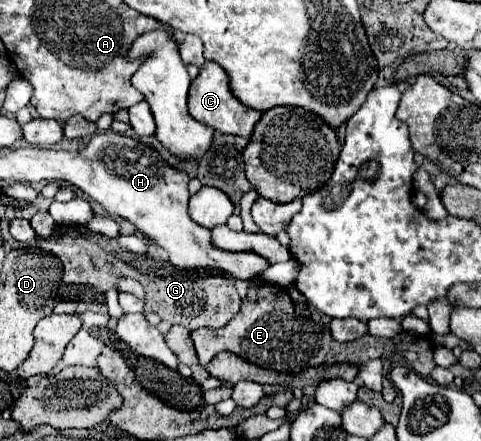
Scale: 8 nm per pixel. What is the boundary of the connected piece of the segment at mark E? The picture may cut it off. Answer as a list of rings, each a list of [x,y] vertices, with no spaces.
[[[237,280],[237,292],[243,304],[241,304],[241,312],[227,326],[217,330],[197,328],[191,332],[191,340],[195,344],[201,366],[207,366],[209,360],[213,360],[223,350],[233,352],[255,366],[269,368],[281,374],[297,374],[309,366],[323,366],[323,364],[331,366],[331,364],[355,362],[355,356],[359,356],[359,340],[337,344],[329,336],[327,322],[319,318],[311,318],[309,314],[297,312],[289,294],[279,286],[261,282],[257,302],[249,302],[247,290],[251,288],[251,284],[253,282],[249,280]]]

